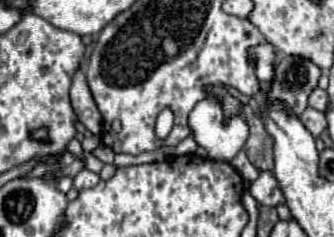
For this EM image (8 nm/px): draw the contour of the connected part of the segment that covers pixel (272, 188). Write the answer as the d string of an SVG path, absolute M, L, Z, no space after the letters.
M262 172L250 186L250 194L256 198L258 204L262 206L280 206L284 204L284 196L282 190L278 188L278 182L274 178L274 174L270 172Z

